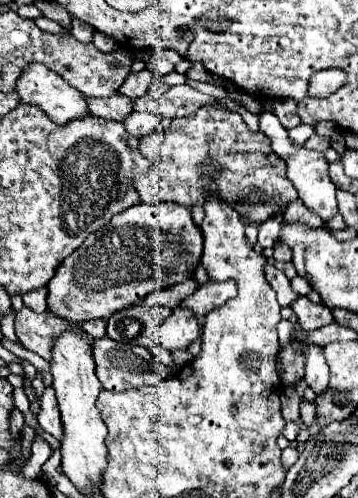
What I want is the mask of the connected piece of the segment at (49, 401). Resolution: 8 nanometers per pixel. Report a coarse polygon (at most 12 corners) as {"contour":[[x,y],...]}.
{"contour":[[52,387],[42,395],[38,423],[56,441],[64,439]]}

